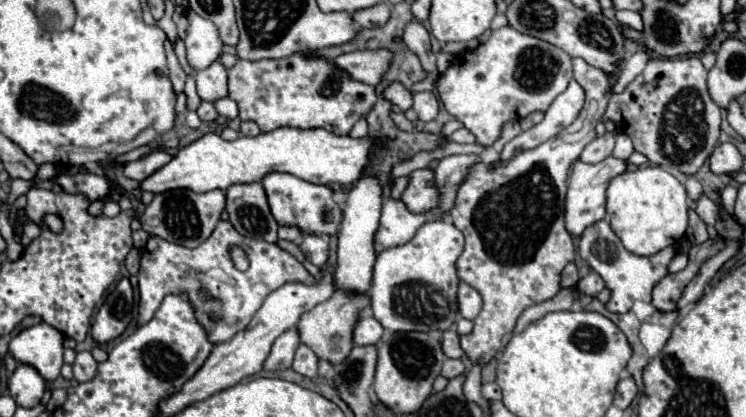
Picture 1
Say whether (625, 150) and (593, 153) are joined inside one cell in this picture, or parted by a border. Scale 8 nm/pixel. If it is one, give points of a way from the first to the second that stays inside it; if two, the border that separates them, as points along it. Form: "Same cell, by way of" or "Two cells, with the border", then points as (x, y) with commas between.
Two cells, with the border (612, 156), (613, 149), (615, 146), (615, 139), (617, 136), (616, 132)

